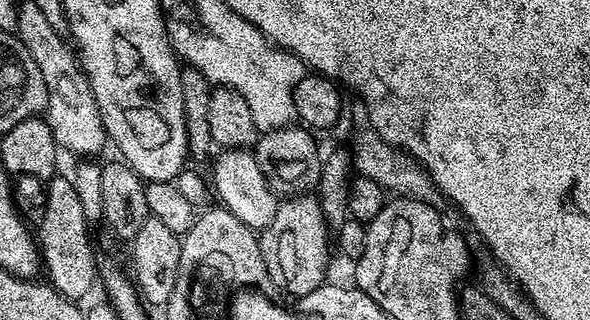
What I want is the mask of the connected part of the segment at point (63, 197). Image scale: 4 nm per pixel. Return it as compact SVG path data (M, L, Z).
M62 173L55 174L45 184L46 206L40 212L42 224L36 227L36 238L42 252L42 265L45 278L51 287L56 288L66 299L75 301L81 300L81 295L89 293L96 287L96 263L94 267L94 247L90 244L89 231L92 231L91 224L87 223L84 217L84 205L80 202L80 193L76 193L76 185L73 178L62 176Z

